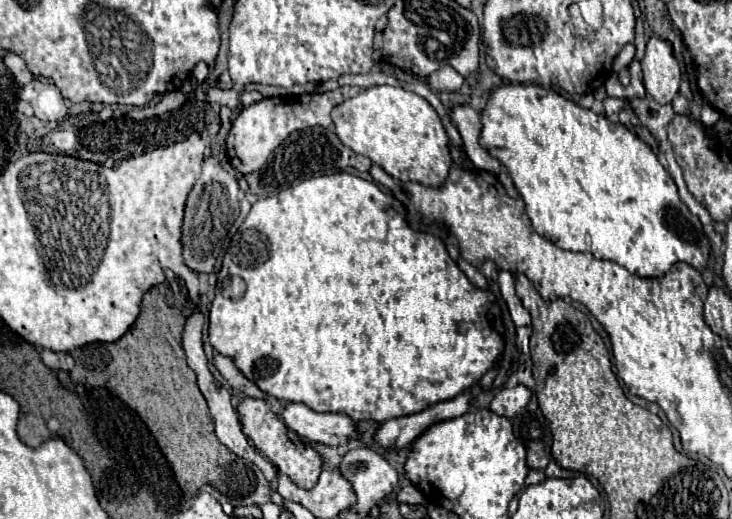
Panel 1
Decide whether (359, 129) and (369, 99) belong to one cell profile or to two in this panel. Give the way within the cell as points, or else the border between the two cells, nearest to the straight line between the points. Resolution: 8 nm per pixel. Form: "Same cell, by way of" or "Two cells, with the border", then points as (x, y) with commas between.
Same cell, by way of (361, 123)

